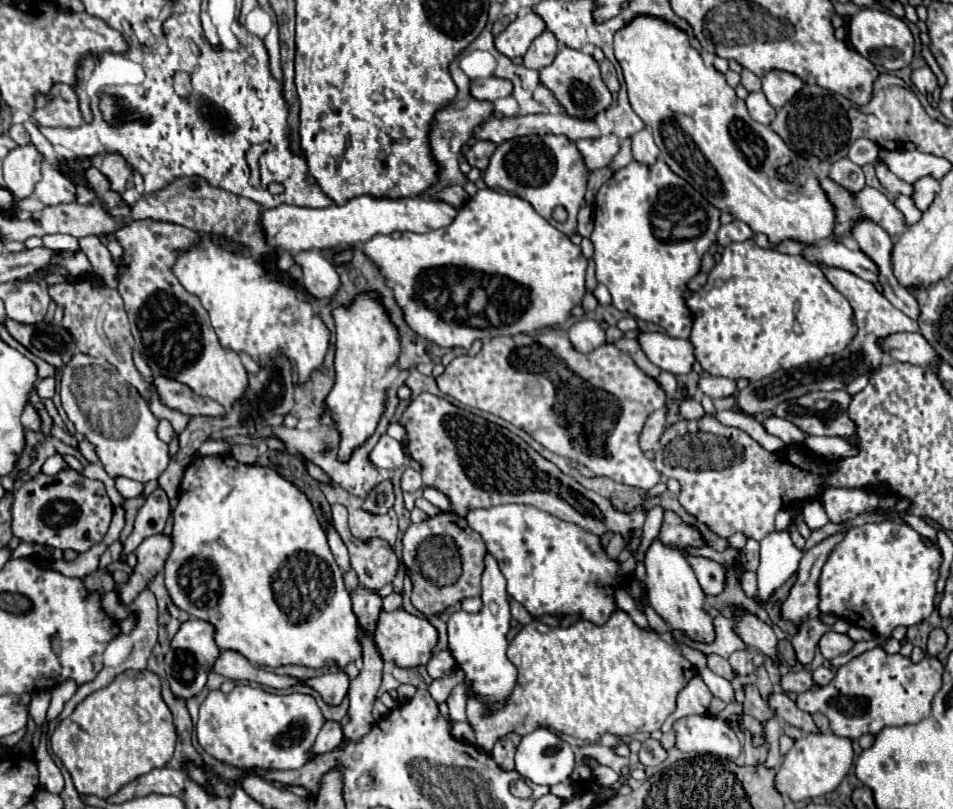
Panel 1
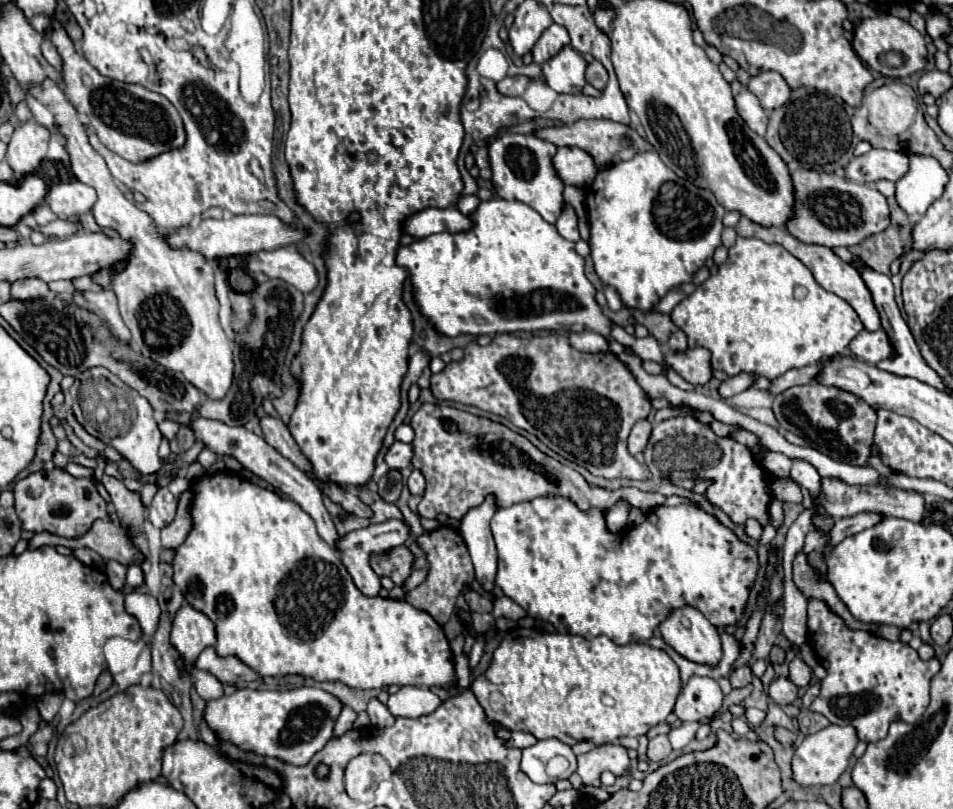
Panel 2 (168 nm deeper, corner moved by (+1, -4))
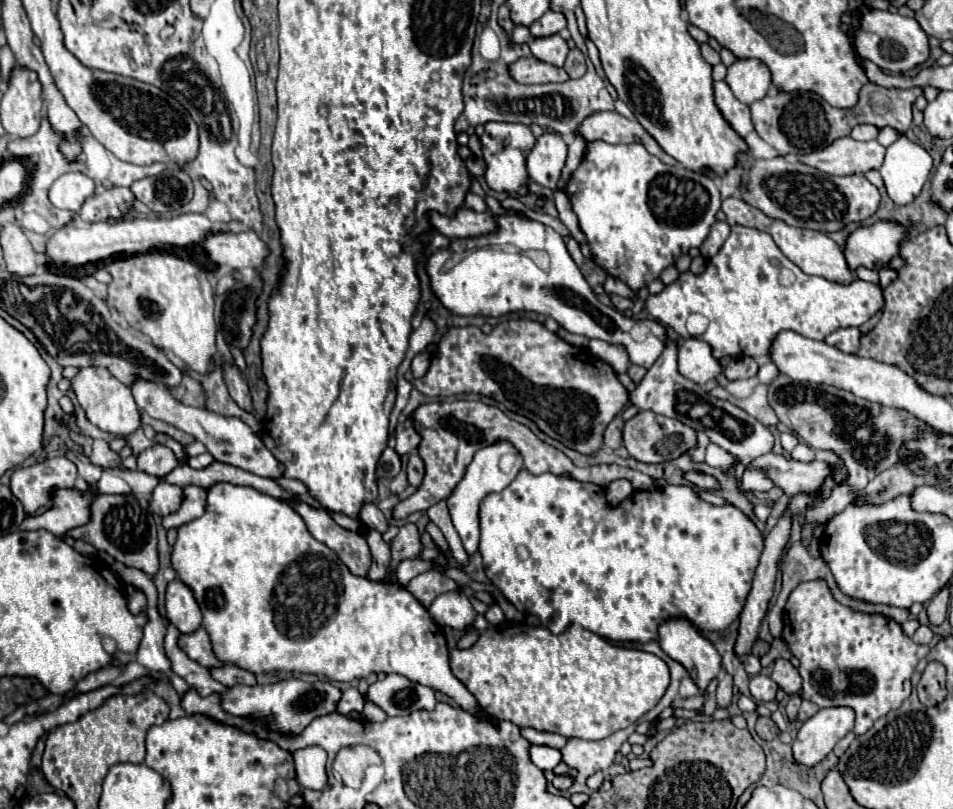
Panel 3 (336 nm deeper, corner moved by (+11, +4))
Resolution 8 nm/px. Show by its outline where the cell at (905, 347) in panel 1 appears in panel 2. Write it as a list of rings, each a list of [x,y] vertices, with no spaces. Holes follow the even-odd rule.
[[[883,329],[879,331],[861,331],[851,343],[849,343],[851,355],[867,361],[867,363],[879,363],[881,359],[887,359],[893,353],[893,347],[885,335]]]

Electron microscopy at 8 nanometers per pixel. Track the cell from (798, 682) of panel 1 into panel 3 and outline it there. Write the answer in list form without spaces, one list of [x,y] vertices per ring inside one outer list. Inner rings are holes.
[[[755,675],[755,677],[751,677],[749,689],[757,703],[767,703],[767,701],[775,701],[775,693],[777,693],[779,685],[767,675]]]

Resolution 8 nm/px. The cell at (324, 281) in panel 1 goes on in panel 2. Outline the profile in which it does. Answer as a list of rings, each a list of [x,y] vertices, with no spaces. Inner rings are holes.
[[[279,247],[273,251],[257,251],[245,259],[249,273],[265,273],[269,279],[281,279],[301,293],[309,293],[317,285],[315,267],[295,249]]]

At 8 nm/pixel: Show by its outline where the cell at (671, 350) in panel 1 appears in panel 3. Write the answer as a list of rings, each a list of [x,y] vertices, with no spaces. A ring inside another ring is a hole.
[[[683,339],[679,343],[679,373],[699,385],[715,379],[721,371],[719,361],[711,355],[709,343],[703,339]]]

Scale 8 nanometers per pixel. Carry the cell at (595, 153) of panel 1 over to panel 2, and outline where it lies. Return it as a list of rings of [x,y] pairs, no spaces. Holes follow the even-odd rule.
[[[557,147],[553,167],[565,185],[577,187],[590,186],[598,172],[593,159],[577,147]]]

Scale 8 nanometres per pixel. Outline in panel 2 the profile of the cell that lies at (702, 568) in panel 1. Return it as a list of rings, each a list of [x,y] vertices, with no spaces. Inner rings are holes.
[[[543,495],[511,507],[499,507],[491,519],[491,531],[499,557],[495,583],[509,599],[521,605],[527,615],[551,623],[559,633],[587,639],[607,635],[617,645],[651,639],[659,623],[673,609],[685,605],[701,611],[719,631],[735,625],[743,617],[749,591],[759,573],[757,549],[743,543],[713,515],[693,505],[659,505],[647,513],[641,525],[609,533],[601,509],[581,511],[571,499]]]

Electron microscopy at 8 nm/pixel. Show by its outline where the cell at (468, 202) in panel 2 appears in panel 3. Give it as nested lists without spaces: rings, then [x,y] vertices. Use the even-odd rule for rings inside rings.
[[[467,193],[465,195],[465,207],[473,209],[473,211],[487,211],[485,201],[479,195],[475,195],[475,193]]]

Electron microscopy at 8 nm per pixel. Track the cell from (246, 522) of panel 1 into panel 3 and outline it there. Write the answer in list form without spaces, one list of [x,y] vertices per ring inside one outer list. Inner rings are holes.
[[[215,483],[207,489],[207,507],[203,517],[193,519],[191,523],[185,523],[177,529],[177,541],[173,545],[171,553],[171,565],[177,571],[179,579],[193,591],[201,611],[203,611],[203,627],[211,637],[213,653],[223,663],[233,663],[241,669],[247,669],[251,673],[267,673],[267,671],[293,671],[293,673],[313,673],[313,675],[325,675],[331,681],[353,681],[363,679],[369,673],[397,673],[403,675],[415,683],[427,685],[431,689],[437,689],[451,699],[455,699],[463,709],[471,713],[483,713],[477,699],[467,691],[467,687],[453,675],[449,667],[449,651],[447,645],[439,645],[441,639],[441,627],[431,619],[427,609],[401,585],[389,583],[389,581],[369,581],[367,577],[355,577],[351,571],[341,563],[335,551],[331,551],[327,545],[319,543],[307,529],[303,517],[285,501],[273,499],[271,495],[259,493],[253,487],[239,487],[233,483]]]

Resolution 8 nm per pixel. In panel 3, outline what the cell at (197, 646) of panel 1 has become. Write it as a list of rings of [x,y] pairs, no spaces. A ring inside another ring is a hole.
[[[179,579],[171,581],[167,587],[165,609],[167,609],[169,623],[175,625],[183,635],[195,633],[201,627],[201,609],[191,589]]]

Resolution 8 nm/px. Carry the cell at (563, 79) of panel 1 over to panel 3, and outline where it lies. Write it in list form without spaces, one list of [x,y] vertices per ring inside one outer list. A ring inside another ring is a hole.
[[[549,35],[549,37],[541,37],[541,39],[533,39],[529,43],[529,49],[539,61],[545,61],[545,63],[555,65],[555,67],[563,67],[567,53],[569,53],[569,47],[561,39],[561,35]]]

